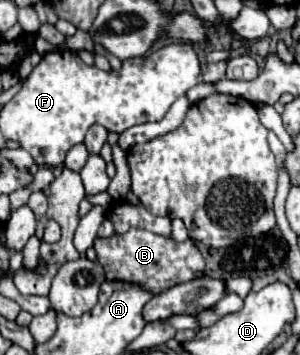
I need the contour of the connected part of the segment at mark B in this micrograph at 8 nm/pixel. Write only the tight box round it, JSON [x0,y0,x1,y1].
[94,227,206,293]

